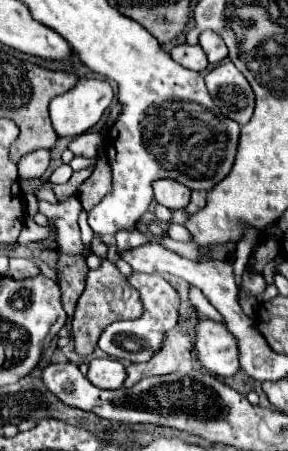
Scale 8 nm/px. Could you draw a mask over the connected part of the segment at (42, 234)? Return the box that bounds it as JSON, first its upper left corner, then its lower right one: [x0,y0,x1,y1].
[17,217,51,245]

